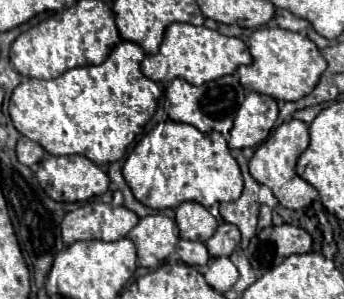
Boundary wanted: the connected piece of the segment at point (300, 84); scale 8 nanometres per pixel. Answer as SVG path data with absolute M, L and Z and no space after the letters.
M258 28L250 36L250 54L252 64L240 66L240 84L244 88L272 96L276 100L300 100L306 94L312 92L312 88L318 84L320 74L326 70L326 60L322 58L316 44L302 36L300 32L290 32L282 28Z

